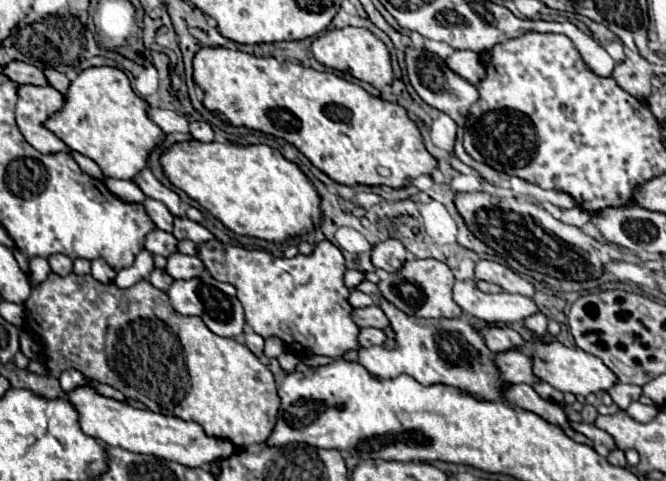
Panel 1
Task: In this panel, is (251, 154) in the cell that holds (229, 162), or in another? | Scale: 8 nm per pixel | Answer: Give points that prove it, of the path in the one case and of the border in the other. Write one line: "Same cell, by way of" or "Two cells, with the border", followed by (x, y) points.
Same cell, by way of (238, 152)

